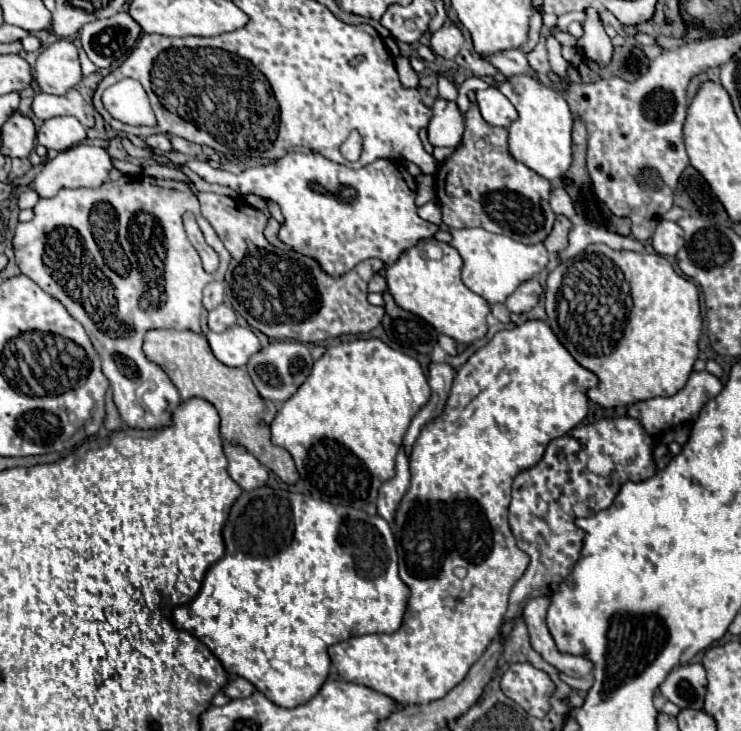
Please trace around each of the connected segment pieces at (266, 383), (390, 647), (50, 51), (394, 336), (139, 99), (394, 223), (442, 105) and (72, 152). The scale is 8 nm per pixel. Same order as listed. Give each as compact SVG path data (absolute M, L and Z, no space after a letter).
M275 341L269 347L255 353L249 359L245 369L263 399L269 399L273 403L283 403L297 393L299 385L303 385L303 381L309 377L313 363L315 359L311 357L311 351L307 345L297 343L297 341Z
M527 321L519 327L509 329L509 331L505 329L505 331L495 333L495 337L485 347L481 347L477 353L473 353L469 357L469 361L461 369L457 369L455 379L453 379L453 387L451 387L451 395L447 399L443 415L437 417L435 421L431 421L429 425L425 425L421 429L419 439L413 445L413 455L409 459L411 487L409 487L407 495L403 497L403 501L397 509L397 515L395 515L395 523L393 523L393 535L395 535L395 543L397 543L397 551L399 551L399 575L407 583L407 587L411 589L403 623L391 635L361 635L361 637L351 637L347 641L331 645L329 647L331 663L337 667L339 675L345 681L359 683L359 685L365 685L369 689L375 689L383 695L389 695L391 699L395 699L401 705L419 705L419 703L427 703L427 701L445 697L457 683L461 683L465 679L471 665L485 653L487 645L499 635L499 627L501 627L505 611L507 611L509 591L529 565L527 553L523 553L517 547L515 537L513 537L513 533L509 529L509 523L507 523L507 507L509 507L509 501L511 501L511 481L521 471L525 471L525 469L529 469L529 467L533 467L541 461L541 457L545 453L545 447L549 445L551 439L565 435L577 423L583 421L583 417L589 411L587 391L591 387L595 387L597 383L599 383L597 377L591 371L587 371L585 367L581 367L569 355L569 351L557 341L557 337L553 335L553 331L549 329L549 325L545 321Z
M59 39L45 47L35 65L35 81L41 91L63 95L83 79L77 47L69 39Z
M389 291L383 293L383 299L385 299L385 315L381 325L387 337L403 349L429 355L431 349L437 345L437 331L429 323L425 323L421 317L401 309L393 301Z
M121 79L111 85L101 97L105 109L113 119L127 125L155 125L155 115L151 111L145 89L135 79Z
M287 153L285 157L275 159L267 165L249 167L239 175L223 169L213 169L209 163L199 159L191 159L187 165L207 183L219 183L231 187L237 193L253 193L267 201L275 201L285 215L285 225L279 229L279 239L293 247L297 253L317 259L323 271L329 275L343 275L359 261L365 261L369 257L377 257L385 265L393 265L403 251L415 247L423 239L431 239L439 229L437 225L427 223L417 215L415 179L403 165L389 159L377 159L375 163L369 163L361 169L349 169L325 159L319 153Z
M437 99L431 107L431 133L427 127L427 139L433 147L455 147L463 137L463 115L453 101Z
M77 145L77 147L71 147L63 153L59 153L51 161L47 161L45 167L41 169L41 173L35 177L33 189L41 197L53 197L63 187L71 187L71 189L75 189L75 187L99 187L107 181L111 169L113 169L113 161L111 161L111 155L107 153L107 149L91 147L91 145Z

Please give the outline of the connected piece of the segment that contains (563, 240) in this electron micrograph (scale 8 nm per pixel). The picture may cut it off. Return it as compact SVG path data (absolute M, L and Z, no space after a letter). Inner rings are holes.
M557 215L557 221L555 221L555 225L553 225L553 231L547 235L547 241L543 241L543 245L545 245L545 249L549 251L549 253L559 253L559 251L563 251L565 247L567 247L567 233L569 233L569 229L571 229L571 221L567 219L567 217L563 217L563 215Z

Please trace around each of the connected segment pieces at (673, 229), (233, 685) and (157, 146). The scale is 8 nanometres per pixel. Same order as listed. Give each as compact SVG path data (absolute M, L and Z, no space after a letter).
M661 221L653 233L653 249L659 255L675 255L683 247L683 229L673 221Z
M233 677L227 687L223 689L223 693L229 697L229 699L241 699L241 697L249 697L251 693L255 691L255 685L251 685L247 679L243 677Z
M151 135L151 137L145 139L145 143L147 143L153 151L163 151L163 153L173 151L173 147L171 147L171 139L169 139L167 135Z

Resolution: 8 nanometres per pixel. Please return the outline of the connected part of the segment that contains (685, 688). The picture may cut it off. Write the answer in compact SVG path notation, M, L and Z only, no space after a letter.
M693 663L673 669L663 685L659 685L659 693L679 709L703 709L705 687L705 669L701 663Z

